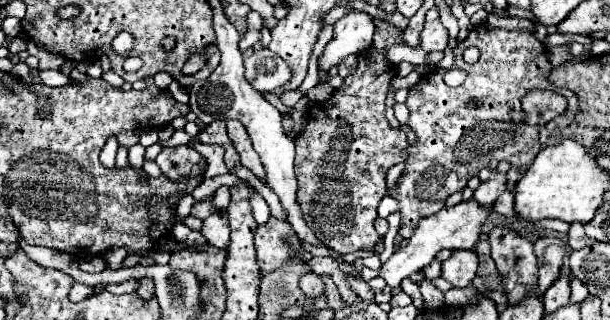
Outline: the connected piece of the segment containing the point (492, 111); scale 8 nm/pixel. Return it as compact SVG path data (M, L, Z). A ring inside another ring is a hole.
M487 23L475 25L469 31L467 39L455 47L453 67L461 67L467 71L467 79L463 85L445 87L445 81L443 81L445 71L441 69L441 71L433 71L433 73L423 75L421 81L409 89L409 97L407 97L409 121L407 123L417 133L417 141L413 145L409 145L403 175L397 179L395 189L389 193L395 201L399 201L399 213L401 213L399 235L403 235L403 237L413 235L419 219L429 217L429 215L437 213L439 209L443 209L447 197L457 191L463 191L467 181L473 175L477 175L483 167L487 167L491 163L491 159L497 159L497 161L507 159L511 165L521 169L523 165L531 165L535 155L541 149L539 127L529 127L527 123L517 125L509 119L511 111L521 111L521 97L525 93L529 93L535 87L543 87L543 89L551 87L549 73L553 67L547 57L547 47L541 41L537 41L533 31L527 31L527 29L509 31L509 29L491 27ZM471 45L475 45L481 51L481 57L477 63L467 65L461 59L463 59L463 51Z

